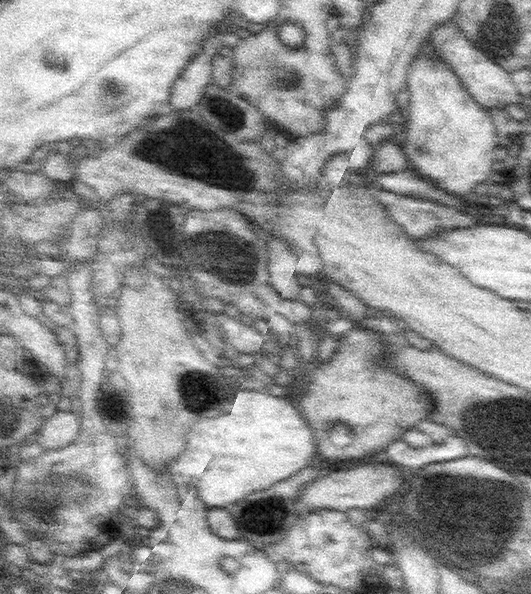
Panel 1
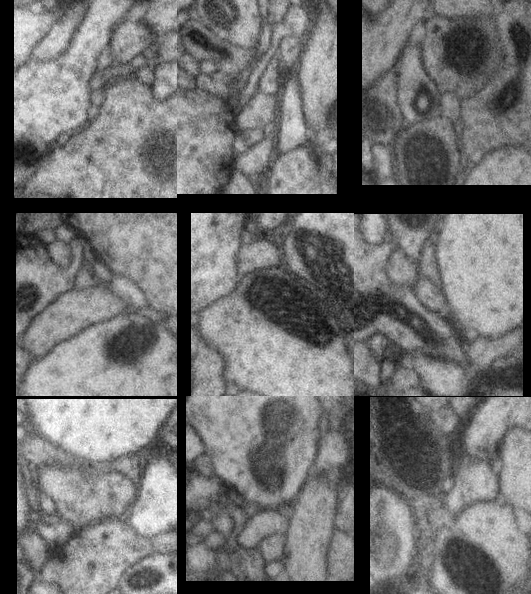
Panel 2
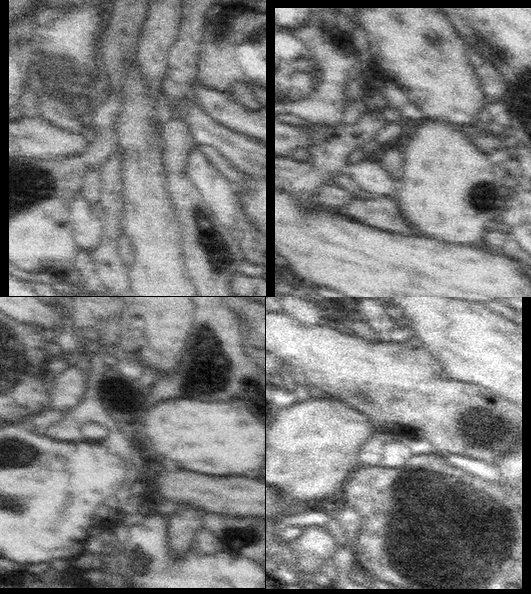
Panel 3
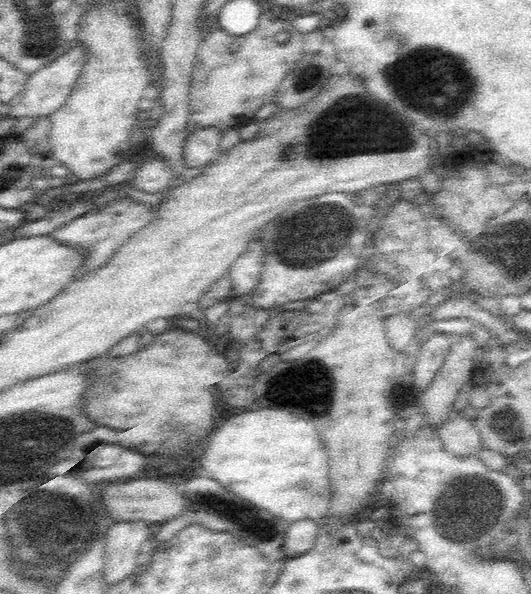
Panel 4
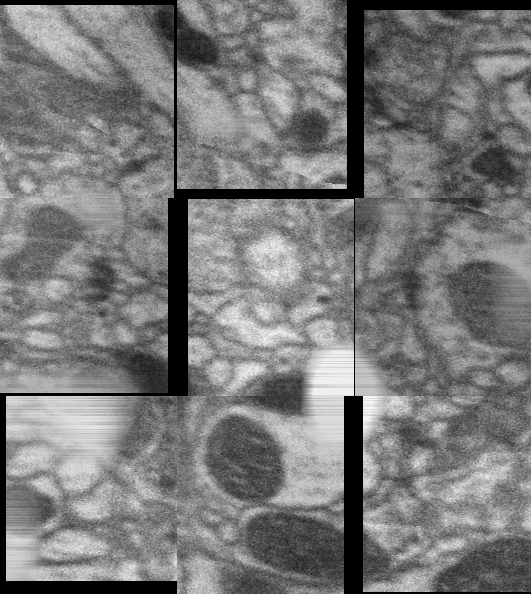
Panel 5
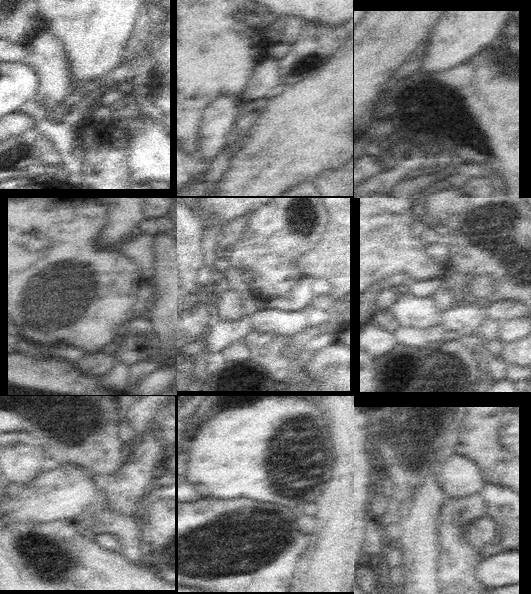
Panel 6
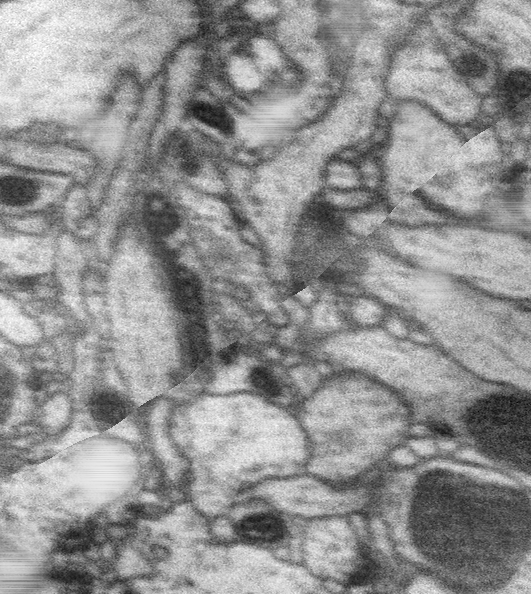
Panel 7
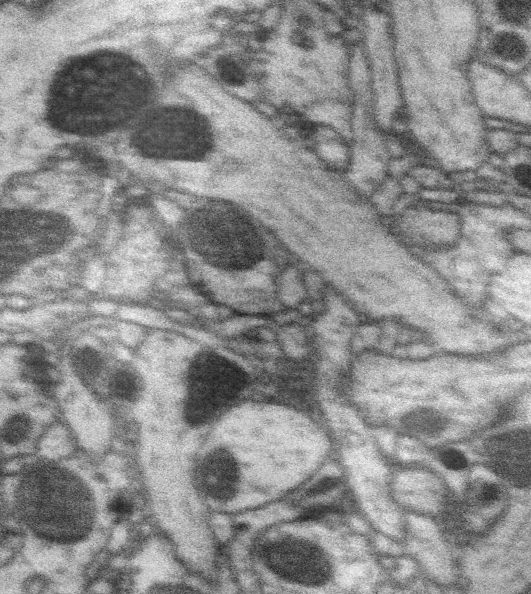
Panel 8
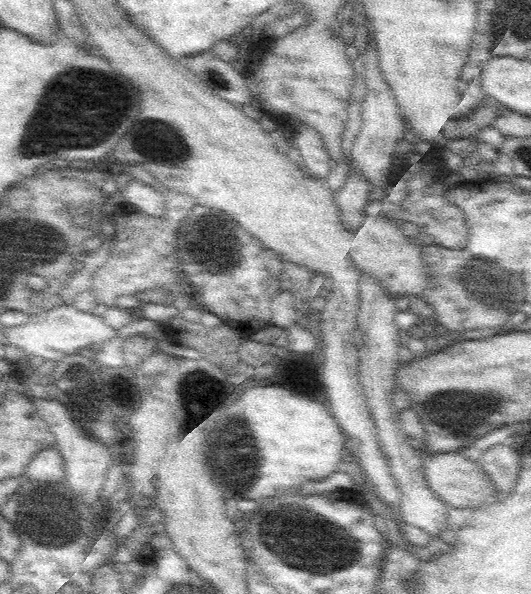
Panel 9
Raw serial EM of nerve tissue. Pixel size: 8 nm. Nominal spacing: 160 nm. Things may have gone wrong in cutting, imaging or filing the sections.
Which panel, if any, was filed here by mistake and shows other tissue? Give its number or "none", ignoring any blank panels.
2

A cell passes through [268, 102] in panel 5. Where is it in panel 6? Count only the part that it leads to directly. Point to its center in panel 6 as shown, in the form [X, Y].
[217, 120]

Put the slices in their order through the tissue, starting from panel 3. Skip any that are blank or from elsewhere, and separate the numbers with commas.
3, 7, 1, 4, 8, 9, 6, 5

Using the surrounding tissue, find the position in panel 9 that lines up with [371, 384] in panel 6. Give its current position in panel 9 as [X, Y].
[154, 400]

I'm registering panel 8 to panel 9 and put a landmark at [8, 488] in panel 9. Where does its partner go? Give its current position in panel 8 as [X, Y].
[18, 476]

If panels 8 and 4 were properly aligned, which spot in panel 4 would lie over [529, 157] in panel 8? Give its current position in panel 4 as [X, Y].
[11, 150]

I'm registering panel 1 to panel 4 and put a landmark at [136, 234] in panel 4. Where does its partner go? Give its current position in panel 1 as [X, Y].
[410, 229]

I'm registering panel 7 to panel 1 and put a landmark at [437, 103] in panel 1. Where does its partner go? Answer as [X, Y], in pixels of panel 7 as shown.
[418, 124]

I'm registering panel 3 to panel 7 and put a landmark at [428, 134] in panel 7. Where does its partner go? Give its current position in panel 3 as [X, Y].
[450, 133]

